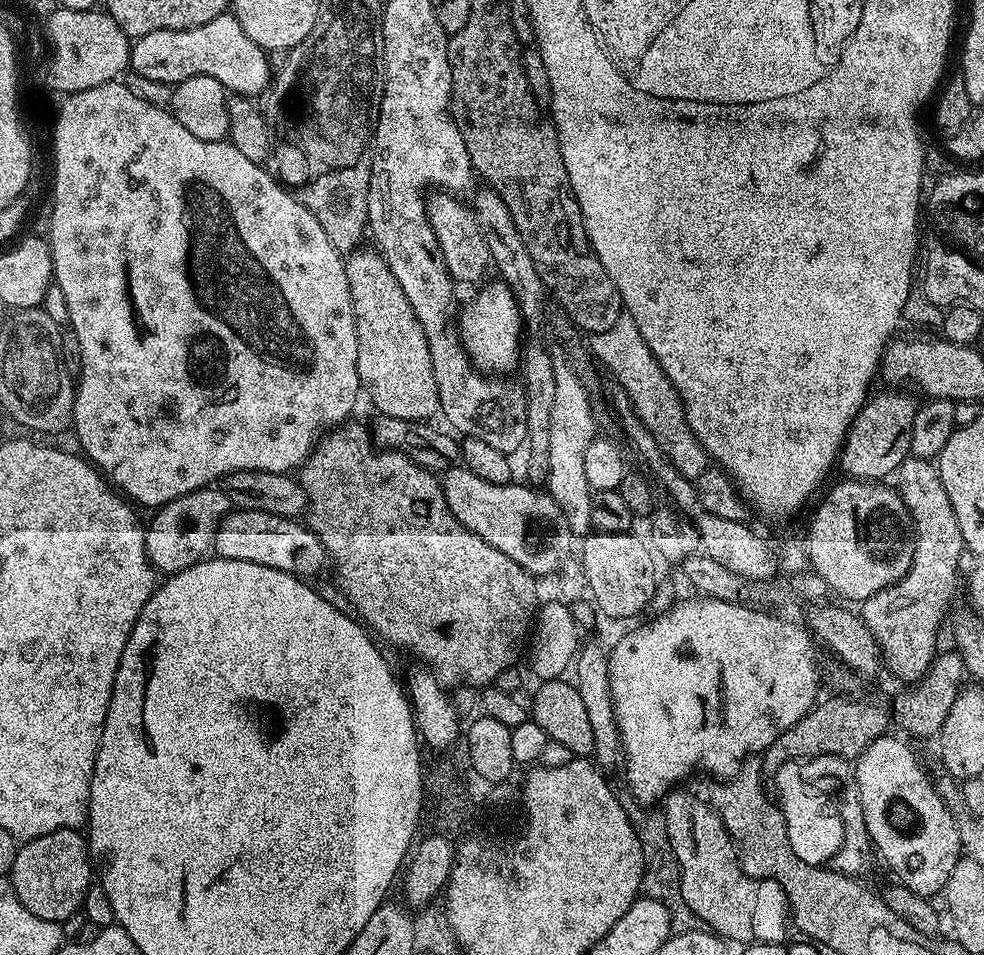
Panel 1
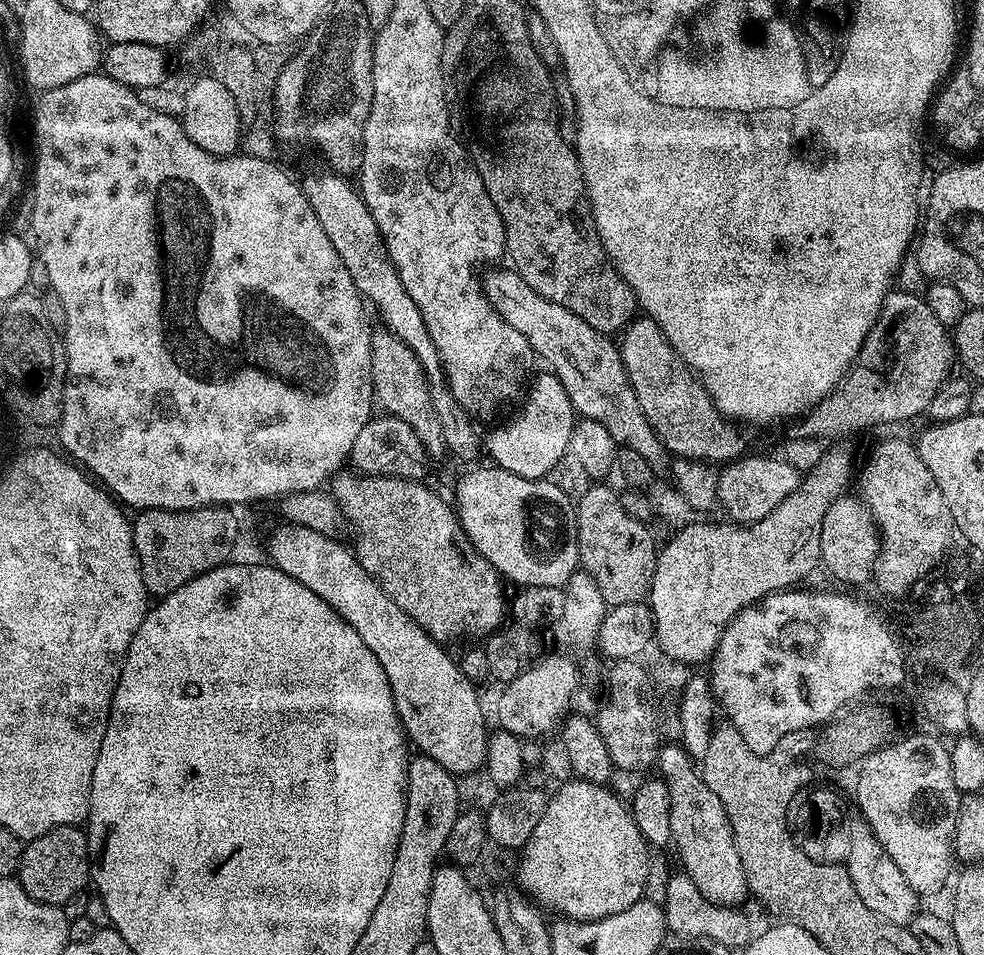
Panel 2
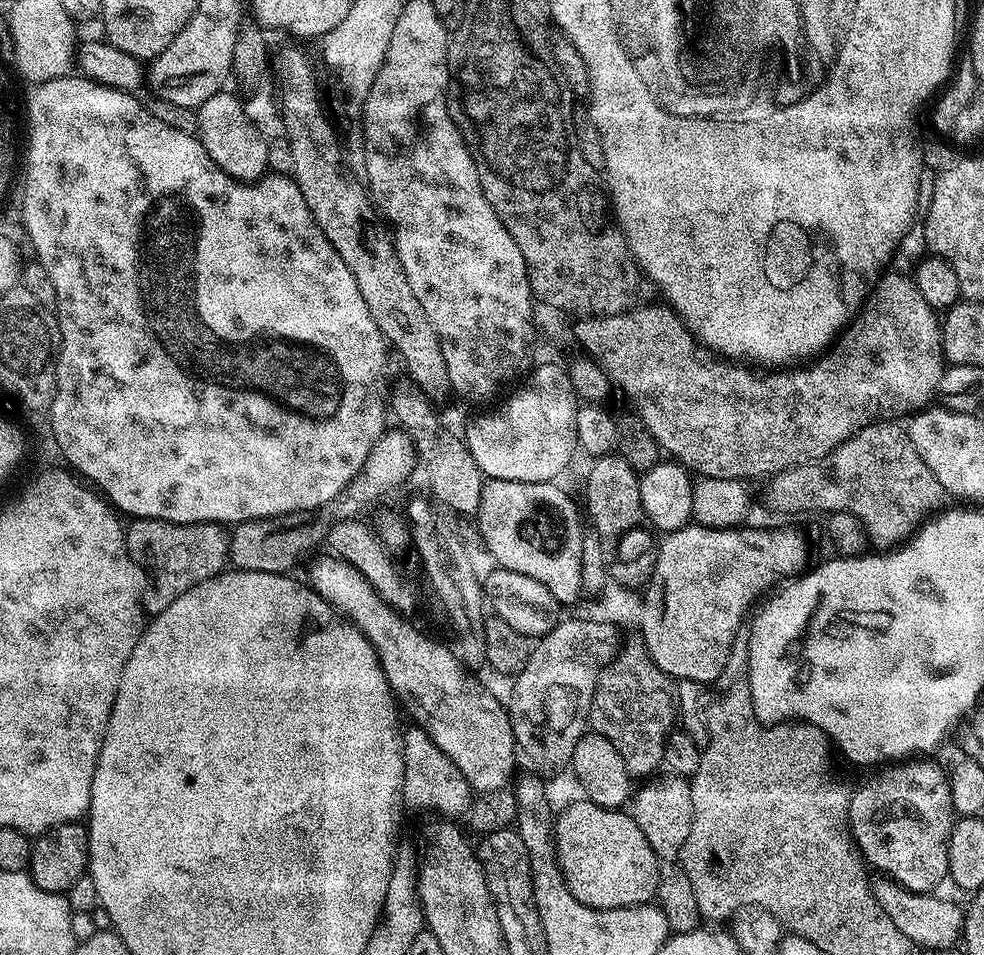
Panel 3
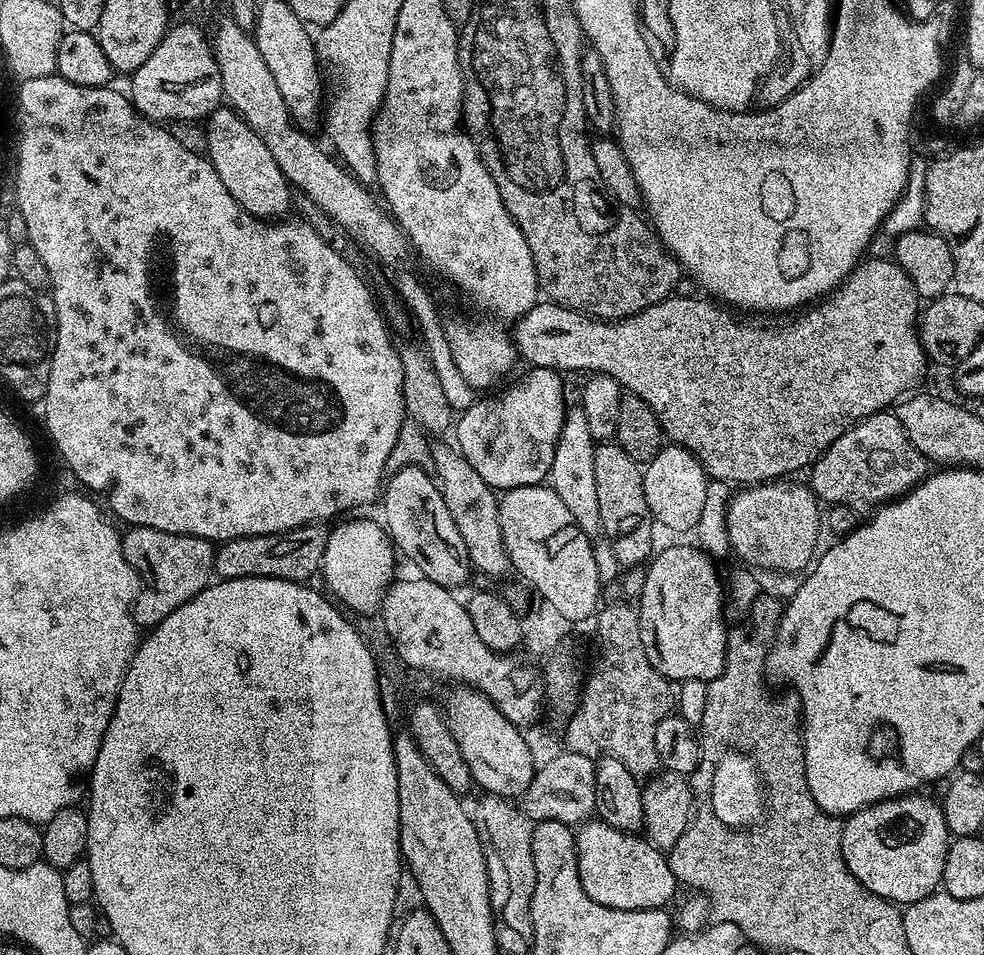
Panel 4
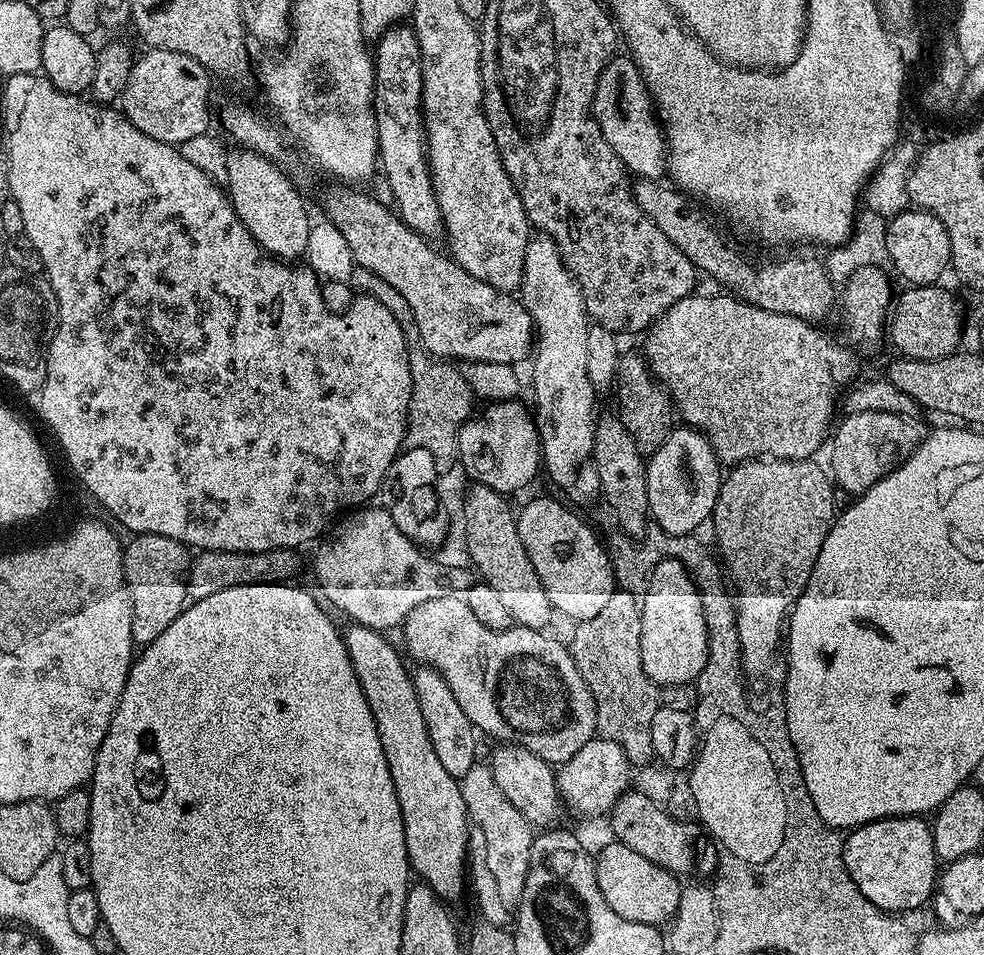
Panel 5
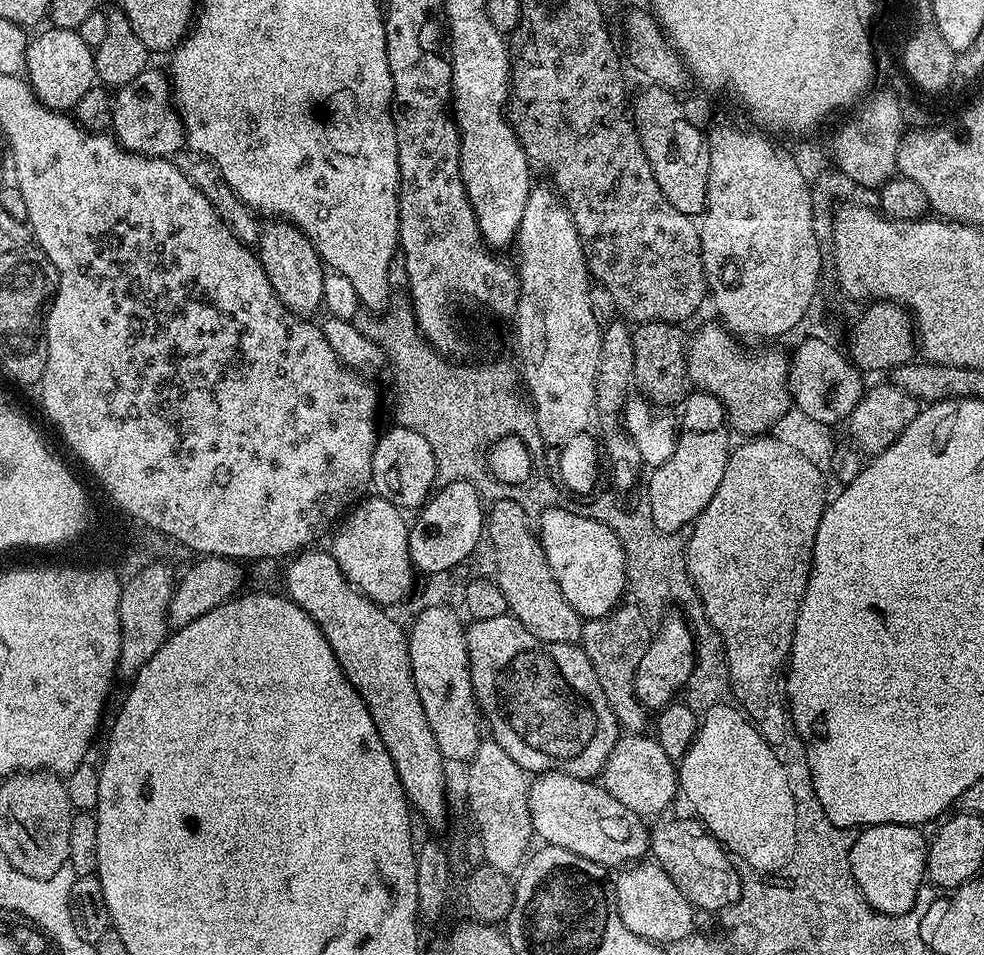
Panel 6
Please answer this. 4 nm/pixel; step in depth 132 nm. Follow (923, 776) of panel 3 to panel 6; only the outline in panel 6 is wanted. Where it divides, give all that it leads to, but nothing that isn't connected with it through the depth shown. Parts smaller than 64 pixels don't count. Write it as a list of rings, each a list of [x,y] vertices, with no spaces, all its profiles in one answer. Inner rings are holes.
[[[870,824],[857,835],[848,850],[850,870],[854,874],[854,882],[858,882],[858,890],[866,898],[866,902],[875,910],[887,916],[905,916],[916,907],[916,893],[921,891],[928,871],[929,841],[919,827],[910,824]]]

